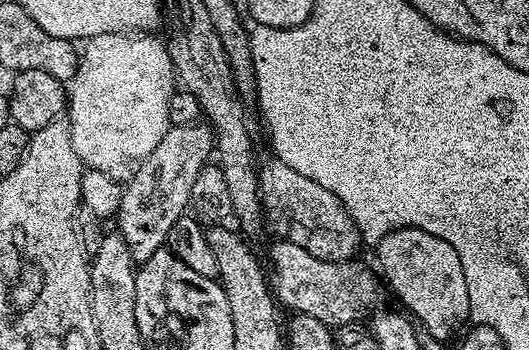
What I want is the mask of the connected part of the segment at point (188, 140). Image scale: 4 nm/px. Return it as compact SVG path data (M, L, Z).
M210 125L172 126L161 136L161 144L149 152L145 164L141 164L124 185L117 232L125 240L125 248L129 248L129 256L136 264L149 260L153 252L167 246L173 224L184 217L185 208L191 205L193 180L197 180L197 172L203 165L212 161L214 148L215 135Z

